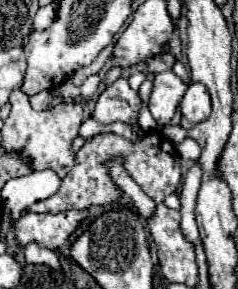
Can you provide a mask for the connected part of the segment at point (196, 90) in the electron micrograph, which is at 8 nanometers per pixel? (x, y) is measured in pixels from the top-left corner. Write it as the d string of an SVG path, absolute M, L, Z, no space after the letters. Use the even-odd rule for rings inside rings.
M191 82L185 90L185 96L181 100L181 114L197 124L201 120L205 120L211 114L211 98L207 92L207 86L201 82Z

